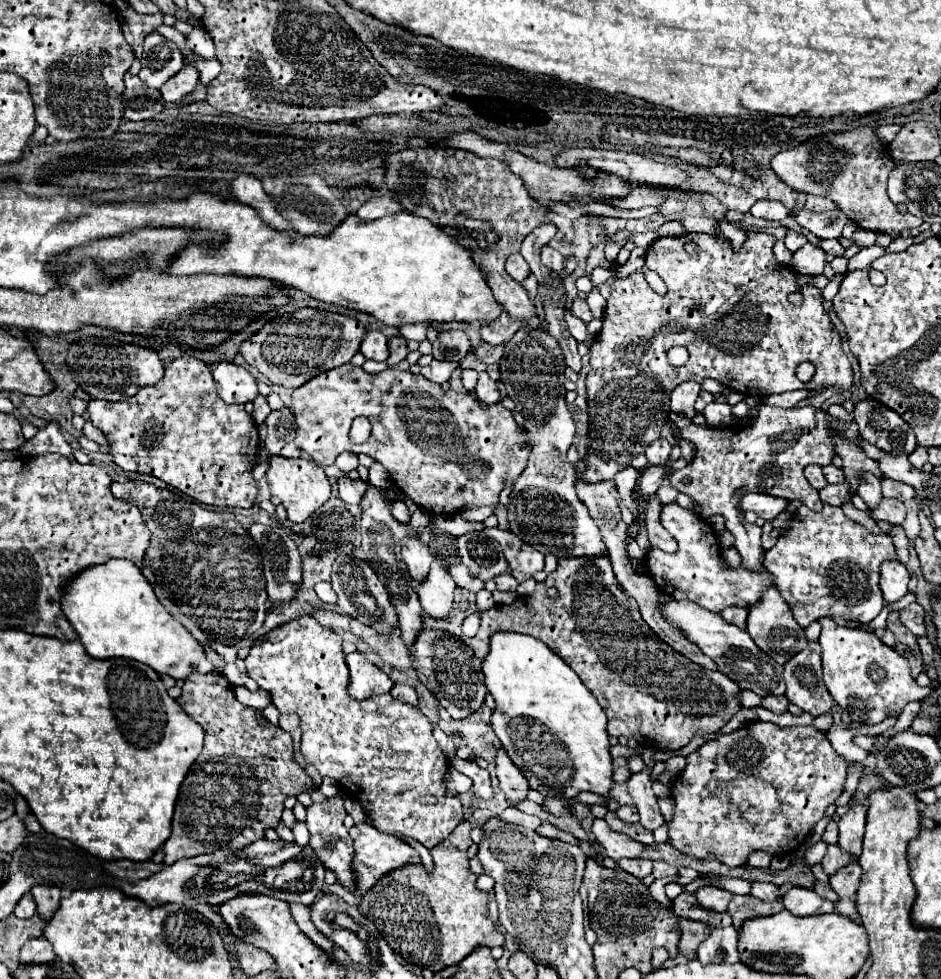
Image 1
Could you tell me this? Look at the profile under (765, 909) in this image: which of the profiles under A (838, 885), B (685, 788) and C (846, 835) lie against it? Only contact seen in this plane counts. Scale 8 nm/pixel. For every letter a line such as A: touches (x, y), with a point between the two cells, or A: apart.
A: apart
B: apart
C: apart

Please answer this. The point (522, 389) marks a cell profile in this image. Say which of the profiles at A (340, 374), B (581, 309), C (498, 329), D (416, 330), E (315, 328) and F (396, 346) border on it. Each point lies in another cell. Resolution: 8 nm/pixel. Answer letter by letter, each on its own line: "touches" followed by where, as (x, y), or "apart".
A: touches (527, 455)
B: apart
C: touches (514, 334)
D: apart
E: apart
F: apart

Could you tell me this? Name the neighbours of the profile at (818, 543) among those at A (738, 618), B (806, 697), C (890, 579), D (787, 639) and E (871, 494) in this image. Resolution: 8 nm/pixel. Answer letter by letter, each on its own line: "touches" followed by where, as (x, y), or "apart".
A: apart
B: apart
C: touches (879, 578)
D: touches (788, 606)
E: apart

